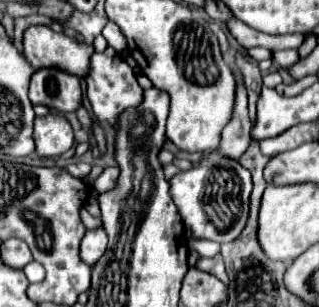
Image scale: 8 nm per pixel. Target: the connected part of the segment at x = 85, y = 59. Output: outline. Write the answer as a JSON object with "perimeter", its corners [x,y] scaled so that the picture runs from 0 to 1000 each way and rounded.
{"perimeter":[[[97,81],[72,107],[72,179],[110,218],[179,218],[241,251],[279,238],[292,153],[204,107],[172,107],[141,81]]]}

